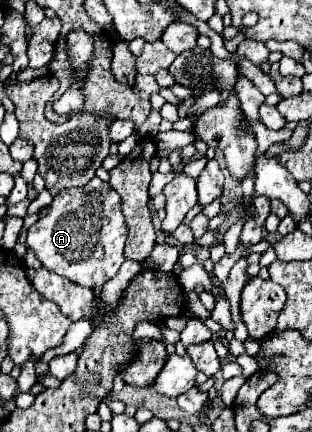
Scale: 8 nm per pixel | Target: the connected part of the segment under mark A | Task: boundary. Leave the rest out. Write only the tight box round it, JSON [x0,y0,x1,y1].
[31,178,127,288]

